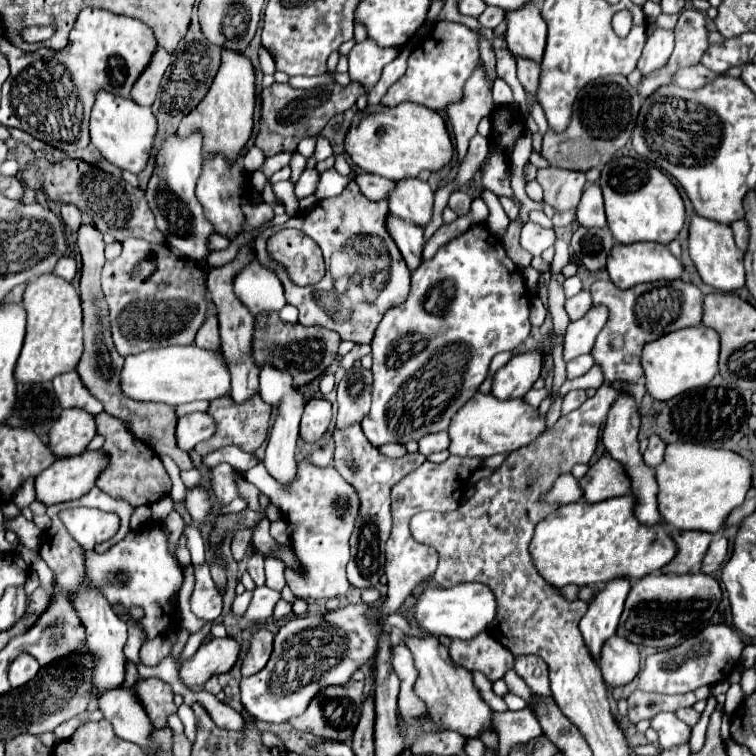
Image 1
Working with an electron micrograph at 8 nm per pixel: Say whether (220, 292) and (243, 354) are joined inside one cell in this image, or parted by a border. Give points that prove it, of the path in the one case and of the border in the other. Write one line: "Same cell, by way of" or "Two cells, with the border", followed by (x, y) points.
Same cell, by way of (228, 335), (239, 354)

